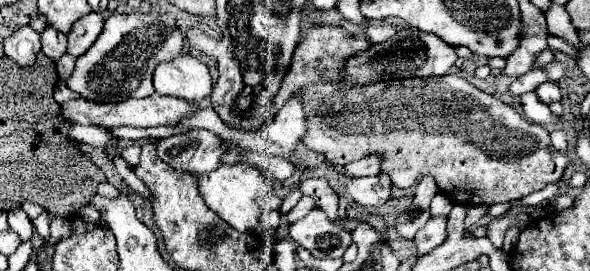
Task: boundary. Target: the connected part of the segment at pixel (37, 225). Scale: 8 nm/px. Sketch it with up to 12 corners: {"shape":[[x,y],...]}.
{"shape":[[45,211],[34,219],[34,229],[42,239],[50,235],[50,219],[53,215]]}

